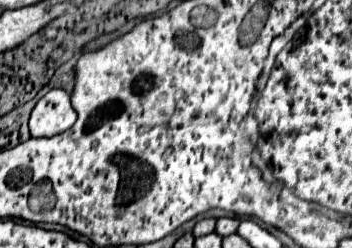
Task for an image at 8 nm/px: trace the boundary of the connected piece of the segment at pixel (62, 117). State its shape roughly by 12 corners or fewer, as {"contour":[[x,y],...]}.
{"contour":[[51,89],[33,107],[31,137],[67,131],[77,113],[69,93]]}

